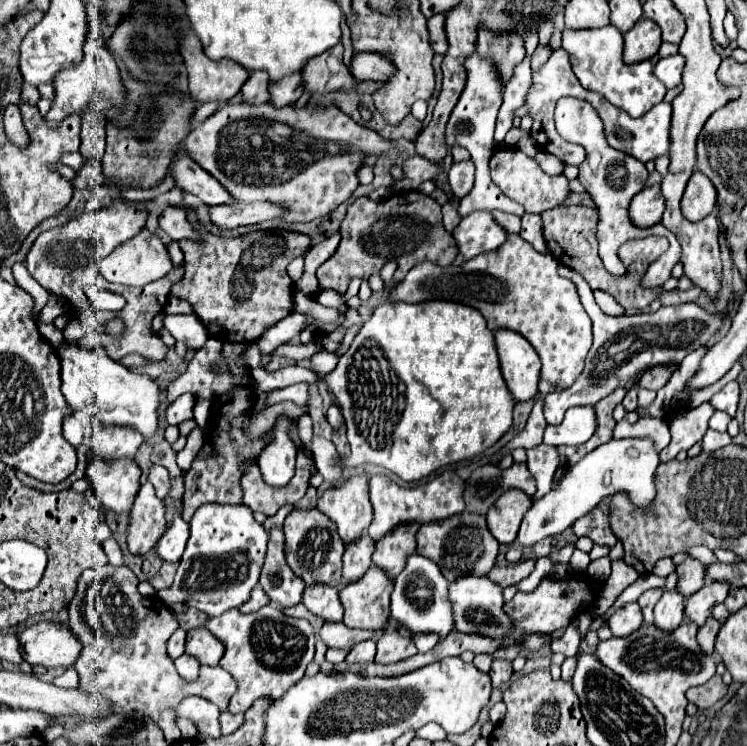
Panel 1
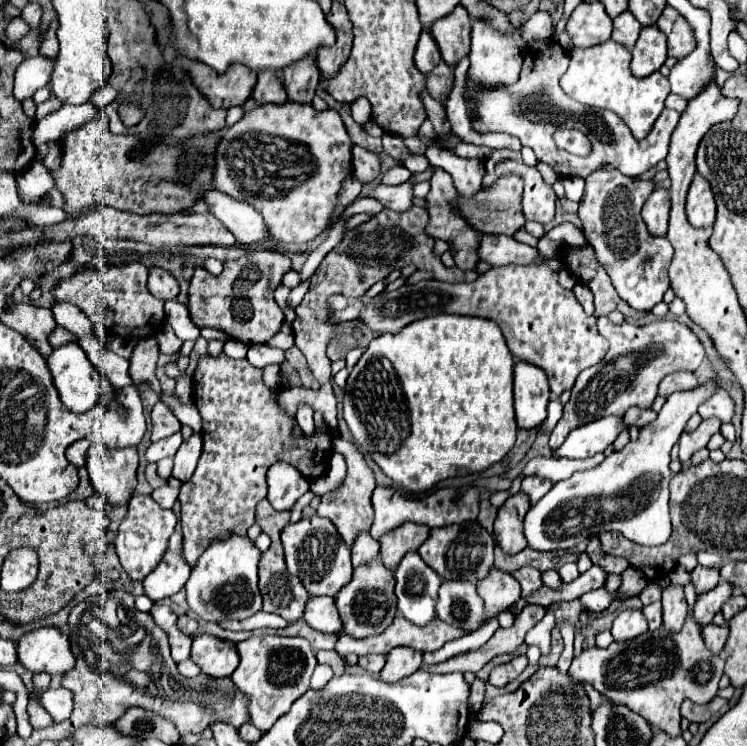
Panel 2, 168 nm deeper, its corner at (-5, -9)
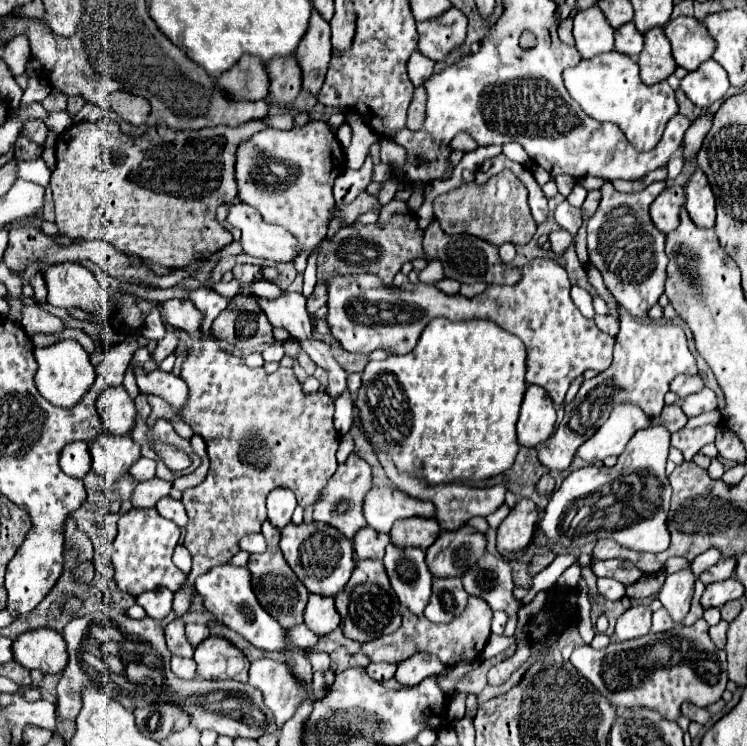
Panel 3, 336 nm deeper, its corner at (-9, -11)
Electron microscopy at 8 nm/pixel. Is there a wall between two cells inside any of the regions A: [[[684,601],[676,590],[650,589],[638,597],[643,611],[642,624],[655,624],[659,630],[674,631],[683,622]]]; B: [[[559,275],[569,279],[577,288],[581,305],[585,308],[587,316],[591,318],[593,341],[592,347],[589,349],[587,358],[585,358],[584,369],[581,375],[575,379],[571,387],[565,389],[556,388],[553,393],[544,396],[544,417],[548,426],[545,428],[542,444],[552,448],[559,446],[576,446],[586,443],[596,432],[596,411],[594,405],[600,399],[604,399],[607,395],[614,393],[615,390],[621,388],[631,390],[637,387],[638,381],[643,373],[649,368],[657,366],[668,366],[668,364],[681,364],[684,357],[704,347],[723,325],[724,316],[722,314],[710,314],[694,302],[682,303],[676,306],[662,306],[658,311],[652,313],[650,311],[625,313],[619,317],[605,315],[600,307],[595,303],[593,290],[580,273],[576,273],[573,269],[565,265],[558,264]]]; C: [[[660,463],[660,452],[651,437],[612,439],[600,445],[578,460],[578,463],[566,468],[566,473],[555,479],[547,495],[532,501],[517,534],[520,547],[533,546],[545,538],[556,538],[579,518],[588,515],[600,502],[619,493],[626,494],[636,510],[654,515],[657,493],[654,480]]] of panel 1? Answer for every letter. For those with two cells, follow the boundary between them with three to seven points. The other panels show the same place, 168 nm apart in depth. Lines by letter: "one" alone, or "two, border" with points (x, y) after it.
A: two, border (665, 589), (653, 608), (654, 623)
B: two, border (593, 406), (572, 406), (563, 415), (558, 424), (548, 425)
C: one

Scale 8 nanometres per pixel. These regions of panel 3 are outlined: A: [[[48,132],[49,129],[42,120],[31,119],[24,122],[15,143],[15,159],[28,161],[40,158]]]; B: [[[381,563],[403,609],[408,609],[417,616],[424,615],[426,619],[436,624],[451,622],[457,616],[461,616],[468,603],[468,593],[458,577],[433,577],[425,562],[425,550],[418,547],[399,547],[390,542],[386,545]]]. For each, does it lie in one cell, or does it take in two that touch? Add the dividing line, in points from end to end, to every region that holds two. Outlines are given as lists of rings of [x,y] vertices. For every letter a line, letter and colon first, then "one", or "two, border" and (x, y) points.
A: two, border (22, 130), (32, 140), (42, 147)
B: two, border (433, 577), (431, 580), (431, 593), (428, 596), (427, 604), (423, 608), (423, 614)

